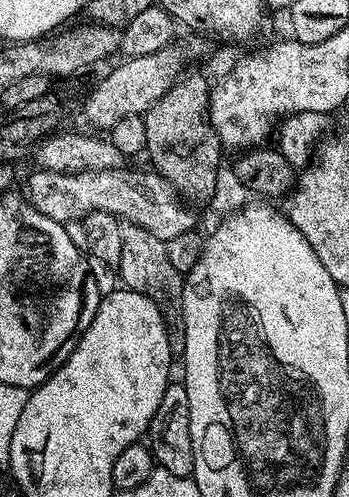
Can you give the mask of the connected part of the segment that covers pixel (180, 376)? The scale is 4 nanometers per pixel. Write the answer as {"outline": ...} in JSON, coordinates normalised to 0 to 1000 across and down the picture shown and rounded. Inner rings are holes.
{"outline":[[[355,451],[350,467],[347,527],[338,537],[338,559],[364,581],[418,596],[444,616],[458,620],[458,634],[470,638],[470,652],[481,660],[481,690],[493,702],[496,718],[487,761],[496,769],[527,765],[527,630],[521,628],[521,596],[527,594],[530,553],[487,531],[476,517],[476,491],[453,483],[418,459],[395,459],[375,451]]]}

